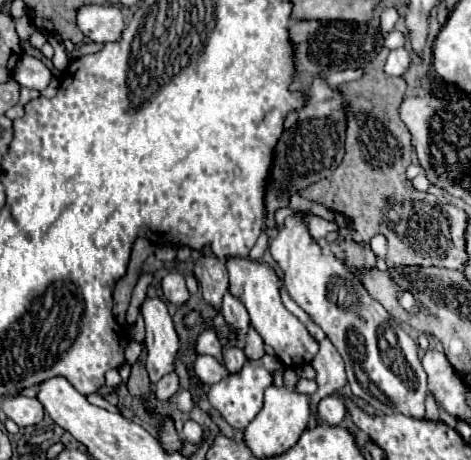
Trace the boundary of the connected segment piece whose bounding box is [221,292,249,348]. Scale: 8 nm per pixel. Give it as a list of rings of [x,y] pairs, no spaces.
[[[229,292],[223,296],[223,304],[221,304],[221,312],[225,316],[225,320],[239,330],[239,342],[237,346],[243,348],[243,342],[245,342],[245,332],[247,332],[247,326],[249,326],[249,314],[243,306],[241,300],[237,300],[235,296],[231,296]]]

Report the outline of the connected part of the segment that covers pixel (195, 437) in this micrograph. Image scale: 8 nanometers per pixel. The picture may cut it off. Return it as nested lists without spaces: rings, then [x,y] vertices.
[[[187,420],[183,426],[183,440],[191,442],[191,444],[199,444],[203,438],[203,430],[195,420]]]

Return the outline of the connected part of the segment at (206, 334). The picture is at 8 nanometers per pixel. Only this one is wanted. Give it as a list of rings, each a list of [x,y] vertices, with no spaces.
[[[201,330],[199,332],[199,336],[197,336],[197,354],[209,354],[209,356],[215,356],[219,362],[223,362],[221,346],[219,346],[213,330]]]

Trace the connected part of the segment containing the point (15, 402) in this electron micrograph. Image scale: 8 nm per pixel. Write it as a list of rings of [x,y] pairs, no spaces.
[[[27,396],[5,398],[1,402],[1,410],[17,426],[35,426],[43,420],[43,406],[37,398],[27,398]]]

